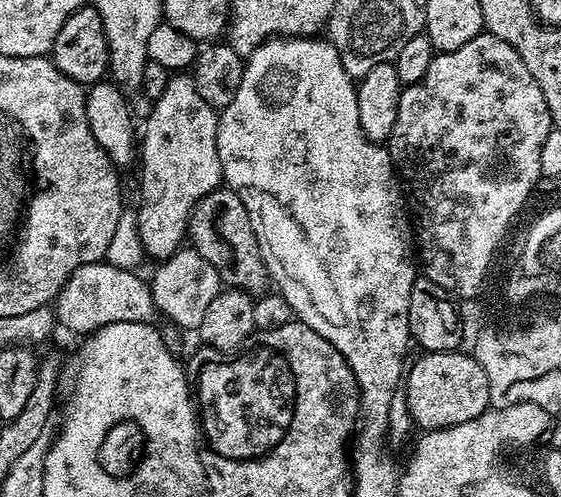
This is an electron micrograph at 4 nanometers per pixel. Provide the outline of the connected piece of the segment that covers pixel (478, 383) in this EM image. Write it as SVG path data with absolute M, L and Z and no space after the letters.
M464 351L420 355L407 370L402 394L408 401L413 426L421 425L424 431L470 423L470 419L478 419L478 415L490 408L490 383L486 379L486 371L476 362L475 356L468 354L467 357Z

